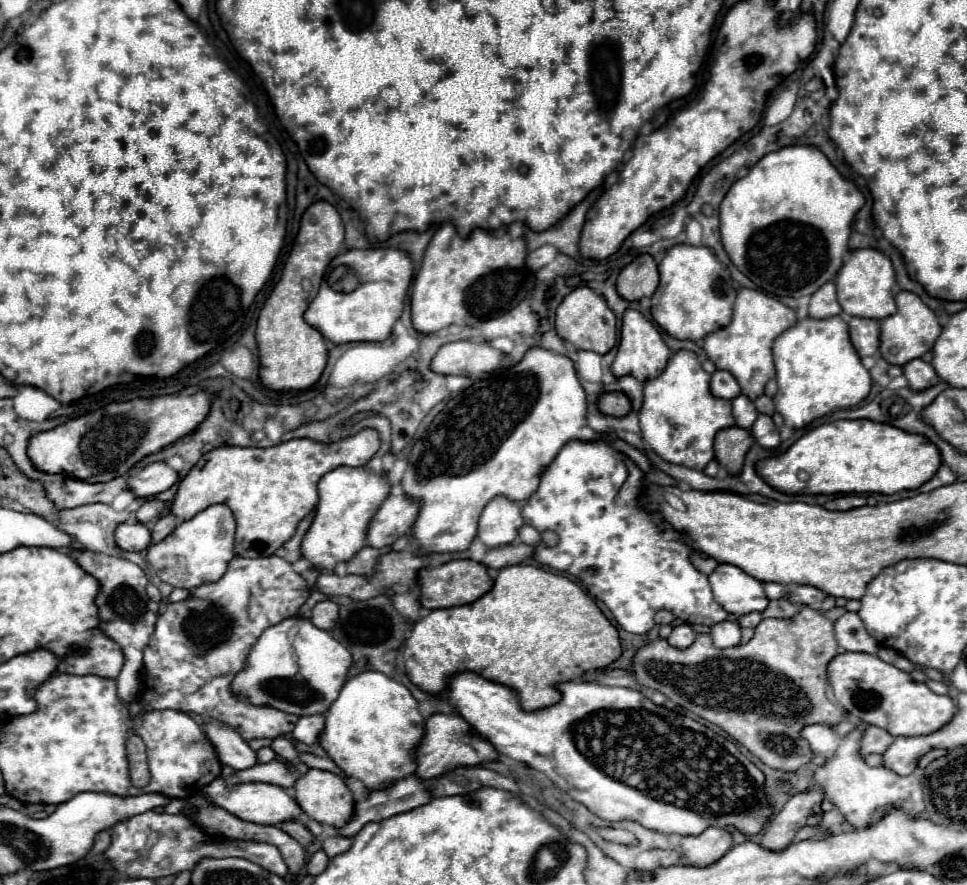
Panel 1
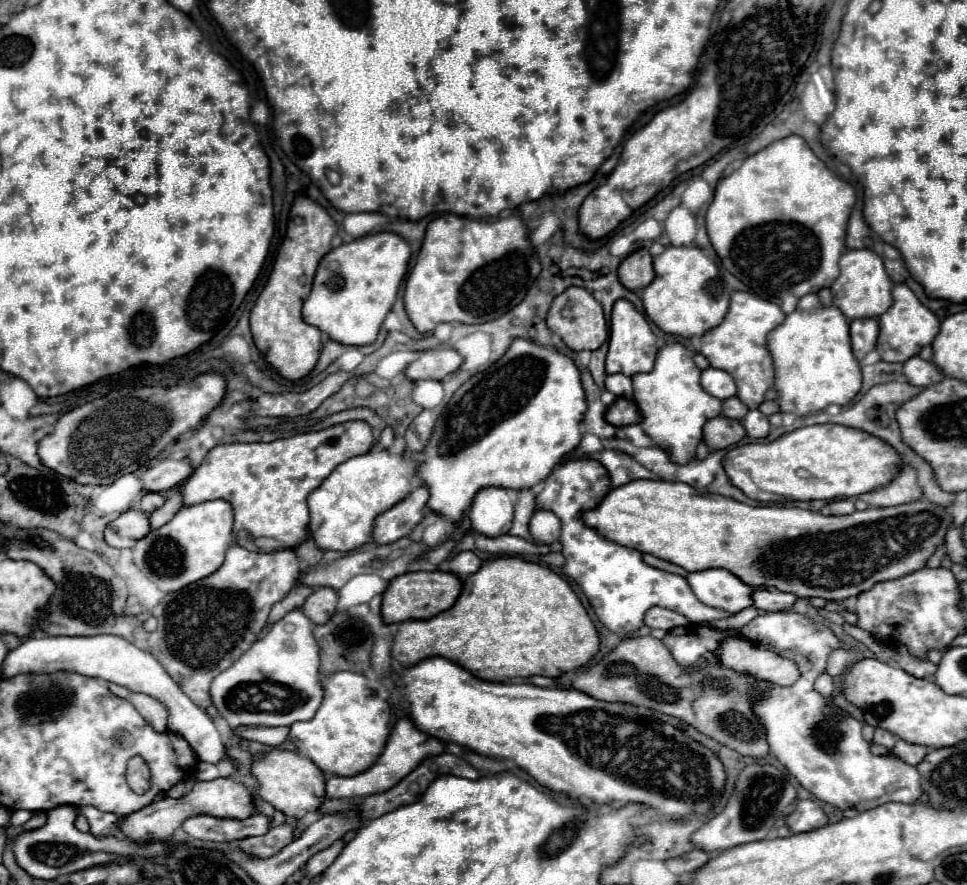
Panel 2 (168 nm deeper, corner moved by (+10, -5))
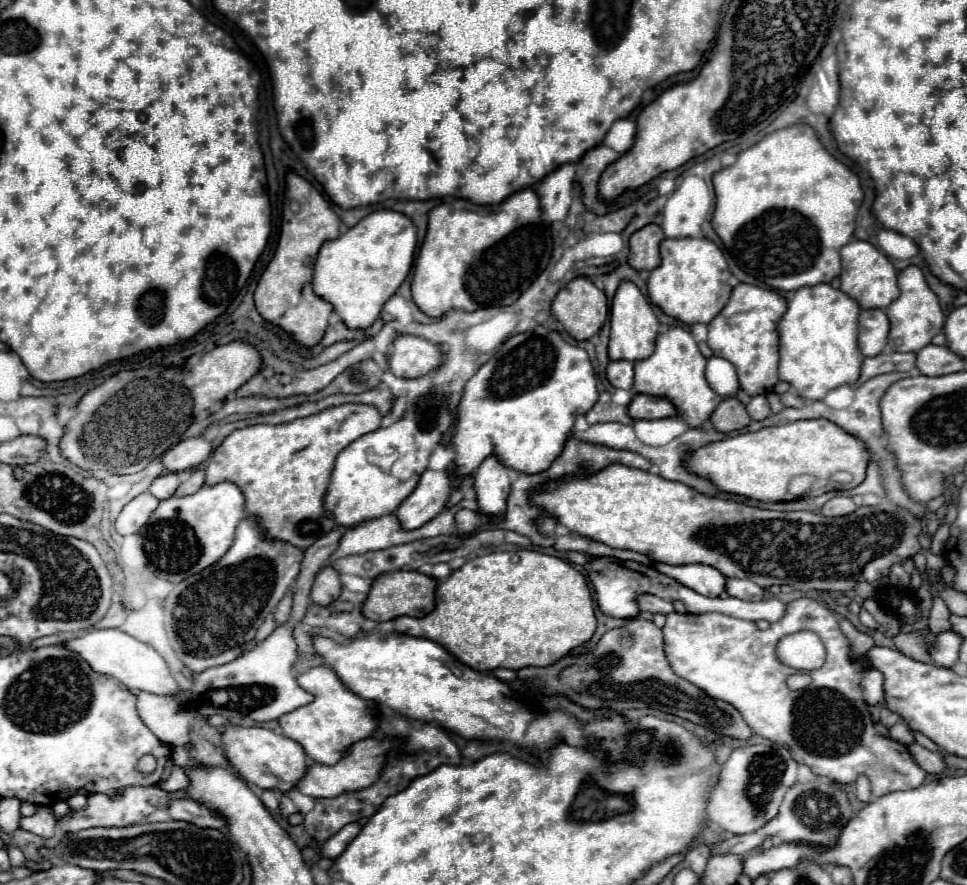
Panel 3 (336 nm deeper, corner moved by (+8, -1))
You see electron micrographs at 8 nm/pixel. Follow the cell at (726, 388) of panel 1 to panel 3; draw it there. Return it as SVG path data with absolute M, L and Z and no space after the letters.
M722 357L708 359L706 379L708 379L710 387L714 387L714 391L718 391L718 395L722 395L722 397L736 393L740 387L734 365Z

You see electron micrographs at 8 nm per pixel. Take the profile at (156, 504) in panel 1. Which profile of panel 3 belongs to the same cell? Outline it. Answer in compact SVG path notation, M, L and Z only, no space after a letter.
M166 473L166 475L160 475L158 479L154 479L148 491L158 499L170 499L174 495L174 491L178 489L178 485L180 485L178 473Z

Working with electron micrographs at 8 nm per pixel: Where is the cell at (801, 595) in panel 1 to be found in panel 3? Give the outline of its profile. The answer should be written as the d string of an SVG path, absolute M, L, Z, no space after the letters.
M726 579L726 593L746 601L758 601L762 599L764 589L752 583L750 579Z

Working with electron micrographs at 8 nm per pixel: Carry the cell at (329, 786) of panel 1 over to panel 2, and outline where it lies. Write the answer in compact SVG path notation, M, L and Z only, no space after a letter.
M272 751L258 759L252 767L252 775L258 781L258 797L274 805L286 817L302 819L310 811L318 811L326 801L326 777L306 757L290 751Z

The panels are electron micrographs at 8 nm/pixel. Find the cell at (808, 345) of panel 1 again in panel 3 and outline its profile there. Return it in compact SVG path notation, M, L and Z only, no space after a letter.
M828 283L800 287L788 311L778 323L780 333L780 369L782 381L788 381L806 401L820 401L840 385L856 383L864 355L858 349L858 313L860 305L844 291Z

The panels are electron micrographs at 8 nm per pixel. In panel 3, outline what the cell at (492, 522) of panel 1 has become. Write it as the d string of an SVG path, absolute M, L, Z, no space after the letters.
M496 455L486 457L474 475L474 491L480 511L486 515L502 515L506 495L510 493L510 469Z

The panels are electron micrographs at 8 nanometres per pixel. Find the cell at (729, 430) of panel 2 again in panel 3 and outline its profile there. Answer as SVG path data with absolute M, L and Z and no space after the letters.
M724 399L712 413L712 425L716 431L720 433L730 433L730 431L738 431L744 429L752 419L746 413L746 407L736 399Z

